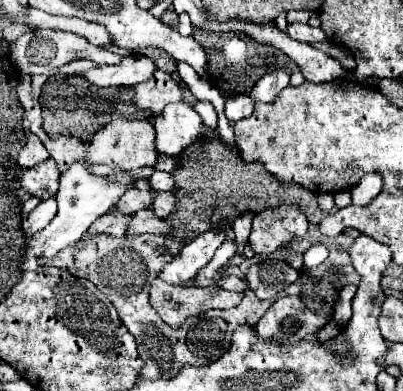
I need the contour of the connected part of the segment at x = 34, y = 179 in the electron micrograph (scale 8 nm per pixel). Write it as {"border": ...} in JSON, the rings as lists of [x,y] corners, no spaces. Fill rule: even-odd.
{"border":[[[43,160],[41,164],[33,166],[33,168],[25,168],[23,174],[19,176],[19,184],[23,190],[27,190],[31,196],[37,196],[41,200],[47,200],[51,196],[57,194],[57,186],[59,186],[59,170],[51,160]]]}

